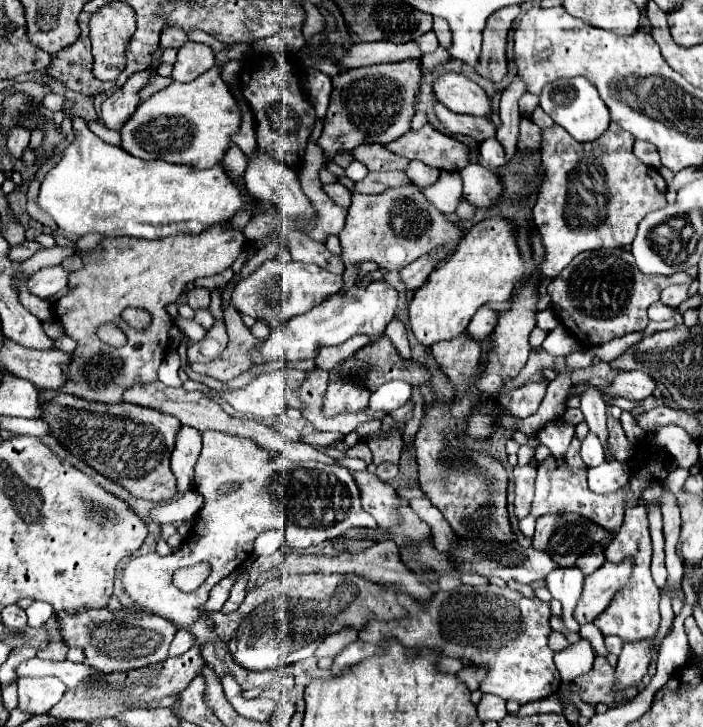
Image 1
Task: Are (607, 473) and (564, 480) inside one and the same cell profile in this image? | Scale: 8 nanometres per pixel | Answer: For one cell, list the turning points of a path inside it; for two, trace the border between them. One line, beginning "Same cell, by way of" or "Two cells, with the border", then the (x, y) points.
Two cells, with the border (587, 469), (586, 478), (588, 481), (589, 489), (591, 489), (591, 491), (600, 494), (607, 494), (624, 488)

